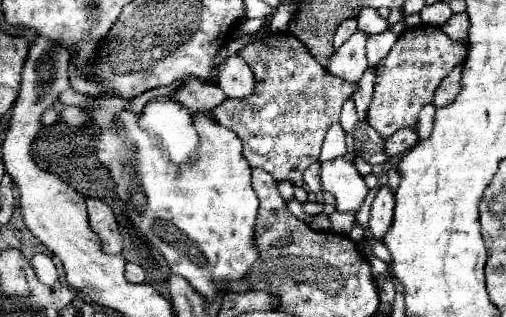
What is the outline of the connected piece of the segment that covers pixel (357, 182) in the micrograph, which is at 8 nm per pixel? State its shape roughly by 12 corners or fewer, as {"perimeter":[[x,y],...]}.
{"perimeter":[[345,158],[321,162],[321,188],[357,212],[367,186]]}

